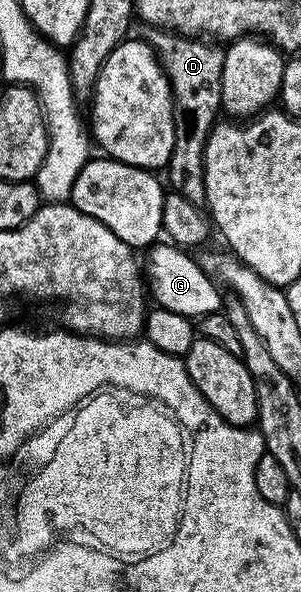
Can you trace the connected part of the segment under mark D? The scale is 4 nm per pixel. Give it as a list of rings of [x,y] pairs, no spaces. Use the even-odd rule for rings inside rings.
[[[150,27],[144,33],[145,43],[150,44],[157,54],[157,61],[169,79],[171,94],[173,95],[173,125],[175,126],[175,146],[171,146],[171,158],[167,165],[169,180],[167,184],[172,191],[183,194],[192,204],[201,206],[205,204],[205,147],[207,138],[214,125],[219,122],[222,115],[221,91],[223,90],[223,58],[225,48],[220,43],[210,42],[205,38],[182,36],[164,28]]]

